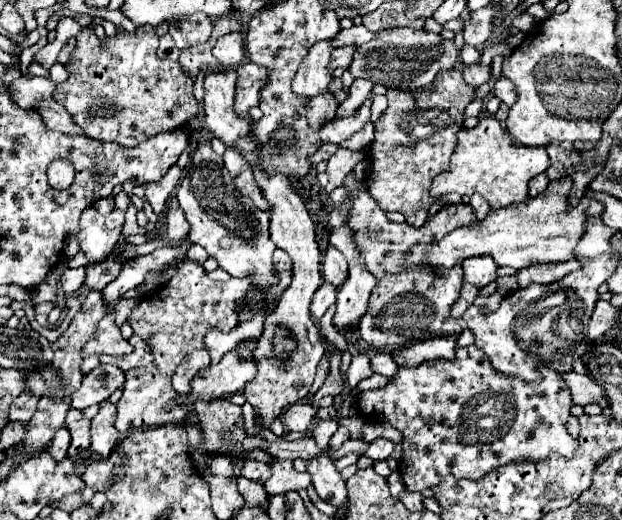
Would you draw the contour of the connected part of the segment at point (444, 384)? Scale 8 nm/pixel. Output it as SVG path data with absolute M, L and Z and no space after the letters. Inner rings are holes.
M476 346L456 348L454 360L426 360L416 368L400 368L388 386L358 394L358 408L366 416L388 422L402 434L402 464L400 474L406 490L418 490L436 486L446 476L478 480L486 472L500 468L508 462L540 462L550 454L562 454L572 458L578 442L568 434L566 420L570 416L572 398L562 376L546 366L538 368L542 380L526 382L522 378L498 374L488 358Z

